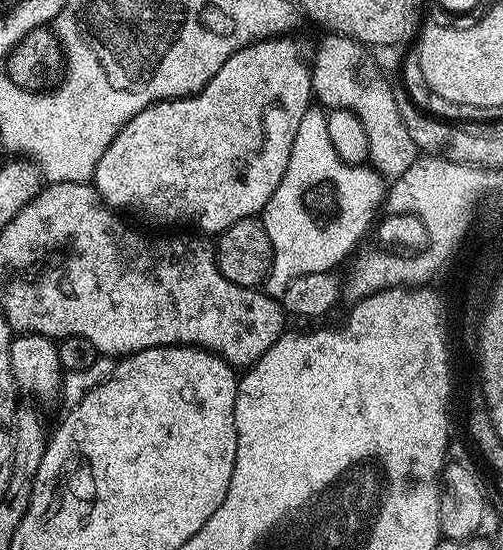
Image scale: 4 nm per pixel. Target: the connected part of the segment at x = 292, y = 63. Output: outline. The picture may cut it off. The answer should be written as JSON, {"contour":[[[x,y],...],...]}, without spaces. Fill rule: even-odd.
{"contour":[[[267,37],[260,43],[253,43],[249,47],[239,49],[226,61],[223,69],[219,69],[219,73],[215,73],[215,77],[211,77],[208,85],[197,94],[184,99],[163,99],[143,108],[118,133],[115,141],[111,141],[107,153],[103,153],[103,157],[99,157],[99,165],[95,169],[91,182],[97,188],[97,192],[101,194],[102,199],[114,209],[126,207],[129,211],[142,211],[143,214],[150,215],[151,218],[158,219],[161,223],[193,222],[198,227],[198,229],[196,228],[198,232],[213,231],[212,233],[220,233],[226,231],[231,225],[235,225],[235,221],[260,216],[261,212],[265,210],[271,193],[275,193],[279,181],[283,181],[283,173],[287,169],[287,161],[291,157],[291,145],[295,141],[299,121],[303,121],[305,112],[310,110],[311,107],[313,89],[310,68],[306,64],[305,67],[301,64],[296,49],[288,43],[289,41],[285,37]]]}

